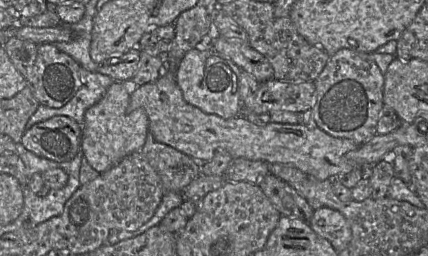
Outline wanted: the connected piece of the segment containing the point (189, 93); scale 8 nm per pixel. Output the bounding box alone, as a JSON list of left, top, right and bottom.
[176,50,243,119]

